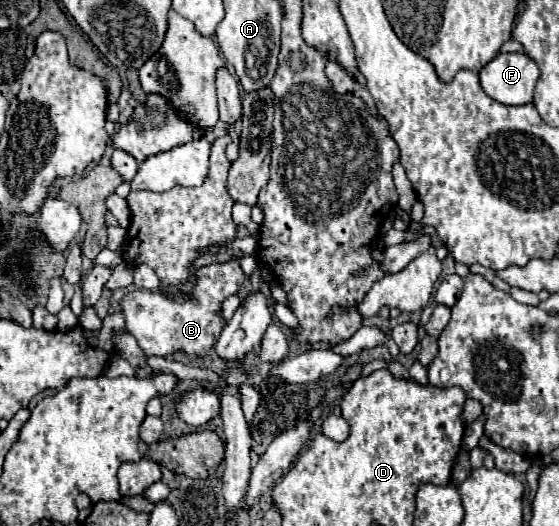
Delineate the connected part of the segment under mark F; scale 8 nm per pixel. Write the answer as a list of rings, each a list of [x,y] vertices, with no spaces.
[[[500,52],[479,73],[484,92],[502,104],[526,104],[532,102],[534,86],[538,80],[538,66],[526,54]]]

